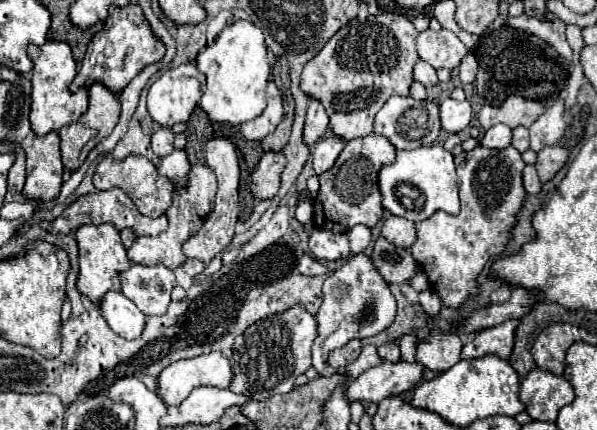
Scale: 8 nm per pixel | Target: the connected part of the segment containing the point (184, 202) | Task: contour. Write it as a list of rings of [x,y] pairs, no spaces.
[[[193,166],[189,172],[189,184],[185,188],[175,186],[173,192],[173,204],[167,210],[167,218],[169,218],[169,228],[151,238],[151,236],[141,236],[133,242],[133,246],[127,250],[127,256],[131,262],[135,264],[147,264],[147,266],[155,266],[155,264],[163,264],[171,270],[179,268],[185,262],[185,256],[181,252],[181,246],[185,240],[189,240],[189,236],[197,234],[197,228],[201,228],[201,224],[205,222],[207,214],[213,208],[213,200],[215,200],[215,174],[207,168],[207,166]]]

